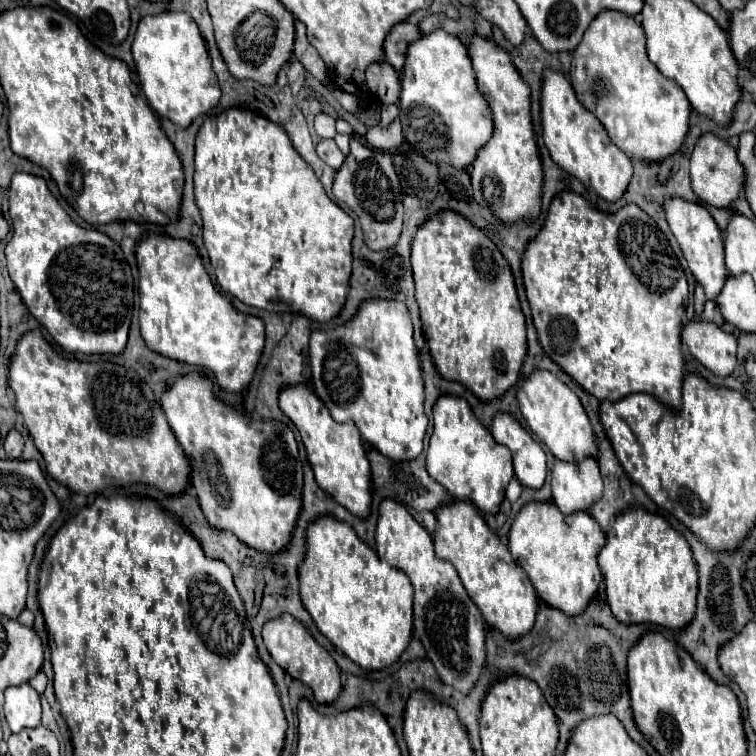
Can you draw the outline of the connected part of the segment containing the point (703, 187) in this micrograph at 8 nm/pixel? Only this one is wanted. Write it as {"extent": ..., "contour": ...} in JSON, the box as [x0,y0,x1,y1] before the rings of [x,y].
{"extent":[690,132,744,208],"contour":[[[708,132],[708,134],[700,136],[694,146],[694,152],[690,158],[690,178],[692,178],[694,192],[704,202],[708,202],[710,206],[716,206],[716,208],[726,208],[742,192],[744,168],[736,158],[736,150],[728,142],[720,140],[712,132]]]}

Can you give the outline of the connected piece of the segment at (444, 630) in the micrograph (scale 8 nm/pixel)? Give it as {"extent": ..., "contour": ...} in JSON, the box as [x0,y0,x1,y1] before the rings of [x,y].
{"extent":[376,500,486,692],"contour":[[[382,500],[376,524],[376,552],[382,562],[408,574],[414,588],[414,630],[436,666],[444,684],[470,692],[486,658],[486,624],[476,604],[466,594],[456,568],[434,554],[432,538],[412,514],[394,500]]]}

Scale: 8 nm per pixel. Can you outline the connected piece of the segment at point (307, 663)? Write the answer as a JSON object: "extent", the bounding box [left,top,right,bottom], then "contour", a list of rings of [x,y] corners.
{"extent":[262,616,342,704],"contour":[[[278,616],[278,620],[270,620],[270,624],[264,624],[262,628],[262,638],[272,654],[272,658],[296,680],[308,684],[314,690],[314,696],[322,704],[332,704],[340,690],[342,690],[342,680],[340,680],[340,670],[334,658],[314,640],[314,636],[306,630],[306,626],[294,616]]]}

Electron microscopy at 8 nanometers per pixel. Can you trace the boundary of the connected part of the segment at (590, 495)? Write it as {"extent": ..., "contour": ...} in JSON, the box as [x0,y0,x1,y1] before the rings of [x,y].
{"extent":[552,460,602,514],"contour":[[[556,460],[552,466],[552,502],[564,514],[588,510],[602,496],[602,478],[596,460],[568,464]]]}

